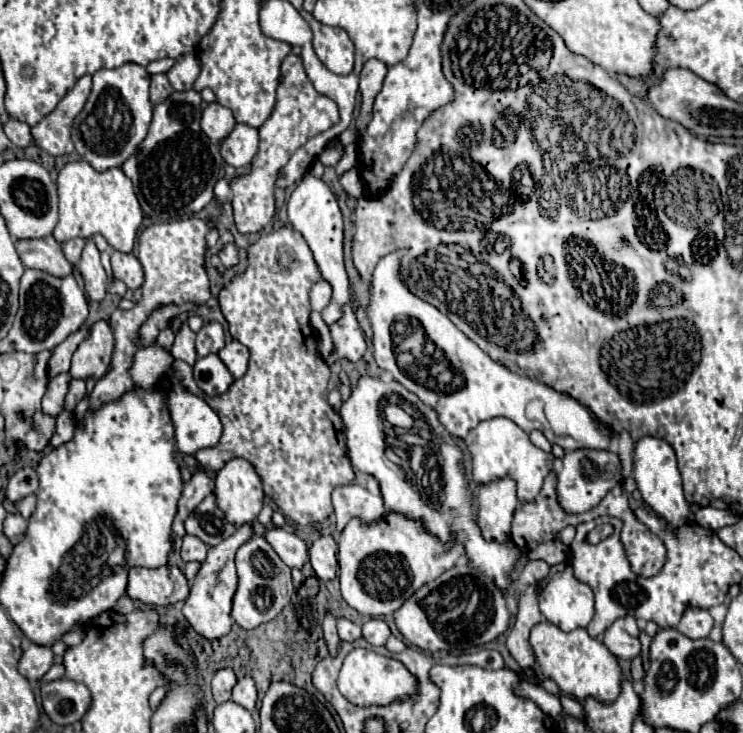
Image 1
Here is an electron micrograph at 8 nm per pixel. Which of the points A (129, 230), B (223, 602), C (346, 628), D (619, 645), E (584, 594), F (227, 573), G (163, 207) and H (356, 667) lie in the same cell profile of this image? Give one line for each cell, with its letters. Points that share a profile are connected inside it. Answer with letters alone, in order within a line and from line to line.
A
B F
C
D
E
G
H

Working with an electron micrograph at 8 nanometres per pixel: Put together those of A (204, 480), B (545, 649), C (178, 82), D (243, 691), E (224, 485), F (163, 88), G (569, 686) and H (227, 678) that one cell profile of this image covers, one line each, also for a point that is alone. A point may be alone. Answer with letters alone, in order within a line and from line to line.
A
B G
C
D
E
F
H

